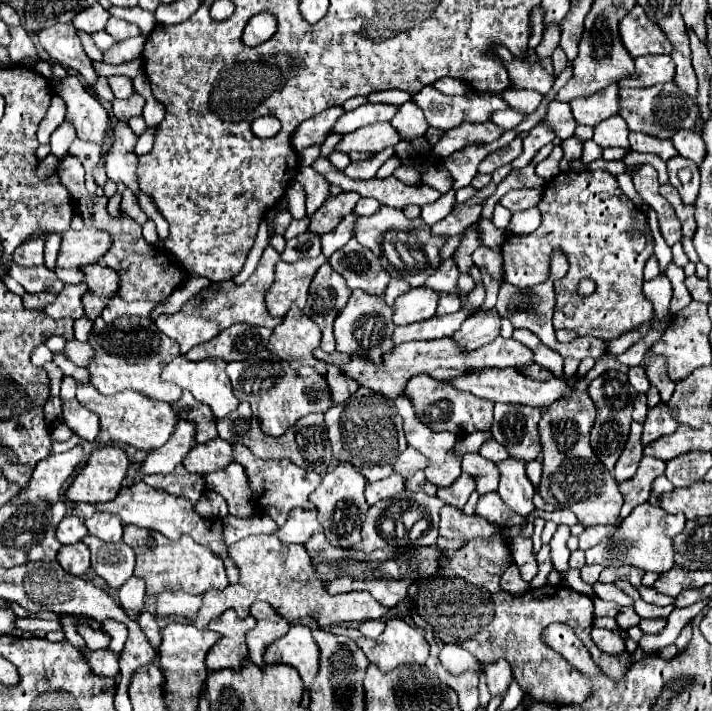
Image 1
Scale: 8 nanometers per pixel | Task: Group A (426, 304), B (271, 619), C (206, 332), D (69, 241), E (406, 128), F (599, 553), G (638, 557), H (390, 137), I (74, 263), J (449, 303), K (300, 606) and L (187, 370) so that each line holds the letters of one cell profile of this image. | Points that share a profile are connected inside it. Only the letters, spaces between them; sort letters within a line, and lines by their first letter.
A
B
C
D I
E
F G
H
J
K
L

